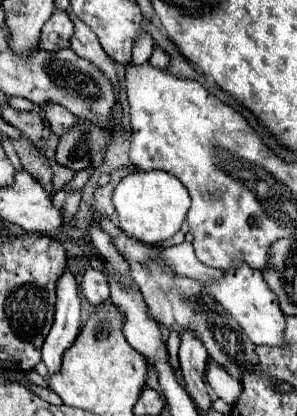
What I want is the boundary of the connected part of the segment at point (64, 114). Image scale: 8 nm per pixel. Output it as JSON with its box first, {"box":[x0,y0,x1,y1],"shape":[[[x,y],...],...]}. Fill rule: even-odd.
{"box":[41,104,79,136],"shape":[[[45,104],[41,106],[41,110],[47,112],[47,120],[51,124],[51,130],[61,136],[65,130],[69,128],[75,128],[75,124],[79,124],[79,118],[73,116],[71,112],[67,112],[63,106],[57,106],[57,104]]]}

